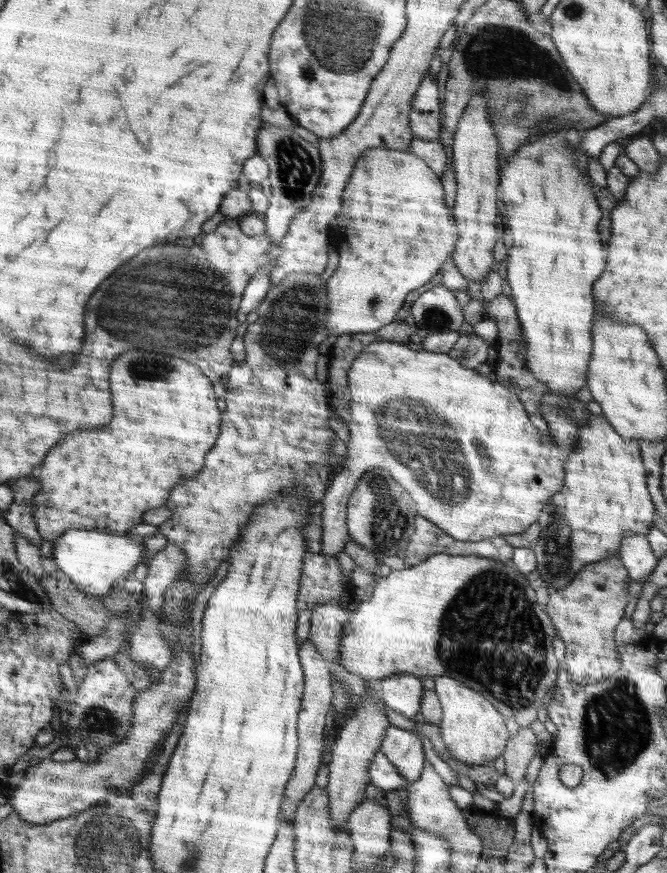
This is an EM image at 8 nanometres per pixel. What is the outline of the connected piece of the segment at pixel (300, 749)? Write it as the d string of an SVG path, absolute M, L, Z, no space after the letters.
M306 639L299 646L299 659L305 676L305 685L297 722L297 758L280 806L280 823L288 823L289 825L292 825L296 810L298 810L300 802L304 800L304 796L315 787L314 781L322 766L321 754L324 751L323 739L326 729L326 716L328 716L333 702L333 682L331 673L326 666L328 662L322 658L312 641Z

